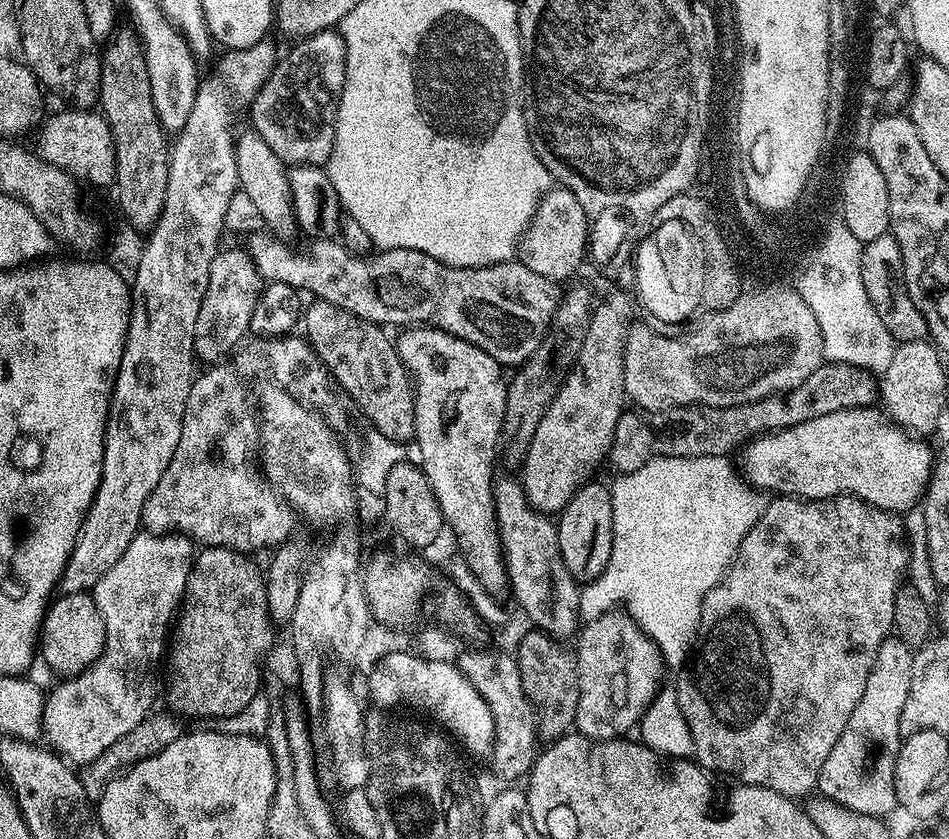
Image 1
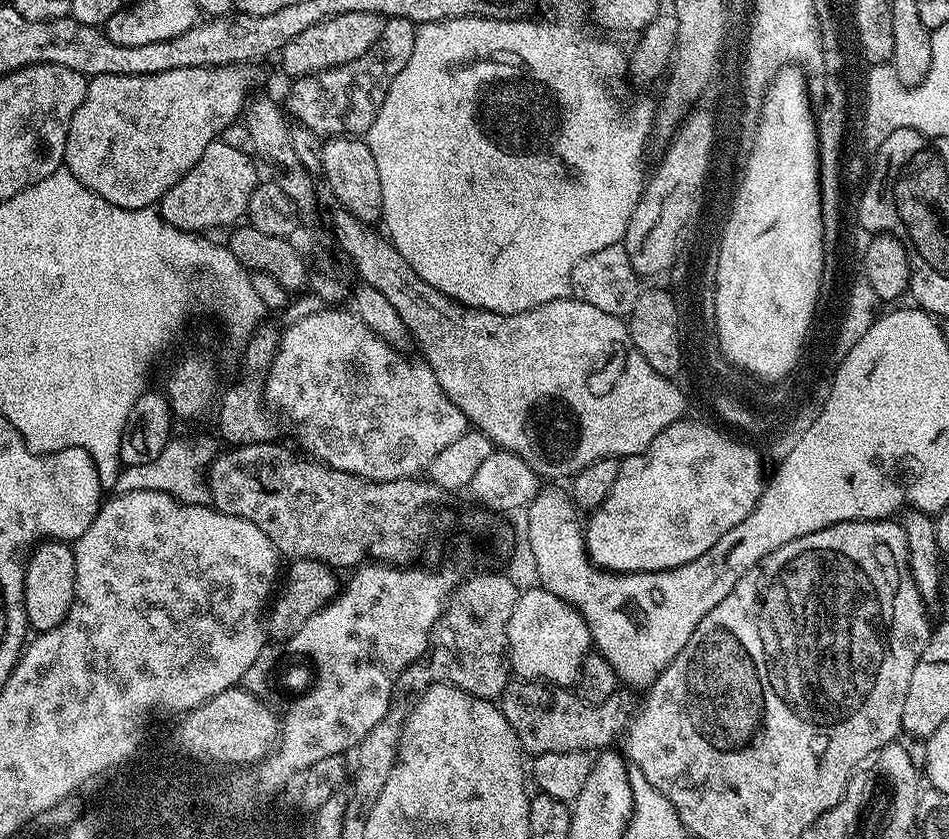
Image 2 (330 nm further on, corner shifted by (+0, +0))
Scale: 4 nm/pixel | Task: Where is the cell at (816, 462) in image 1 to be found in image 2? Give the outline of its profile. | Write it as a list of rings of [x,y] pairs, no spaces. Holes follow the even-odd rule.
[[[681,418],[666,426],[662,434],[650,442],[645,452],[623,457],[616,484],[610,486],[608,500],[600,508],[591,509],[592,516],[583,525],[584,544],[592,563],[607,572],[661,572],[694,562],[714,542],[722,538],[742,518],[746,518],[764,492],[766,472],[760,465],[761,453],[742,442],[730,448],[730,440],[720,436],[716,428],[696,428],[689,418]]]

